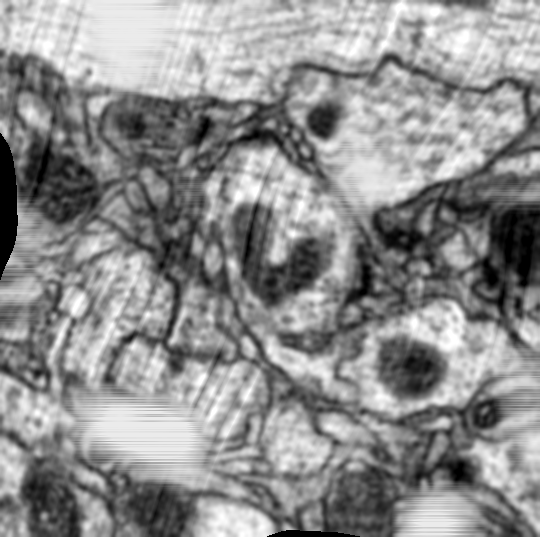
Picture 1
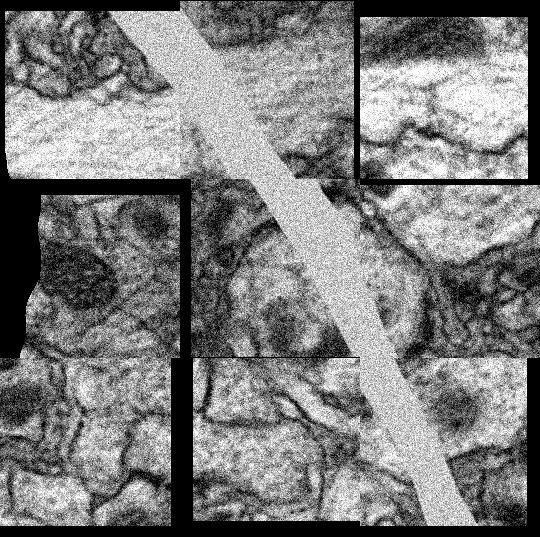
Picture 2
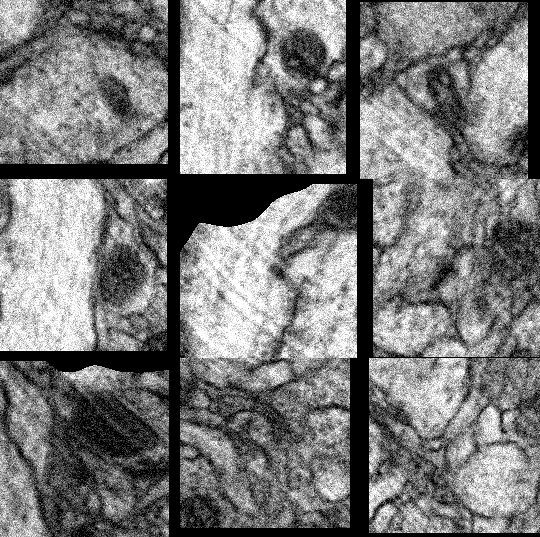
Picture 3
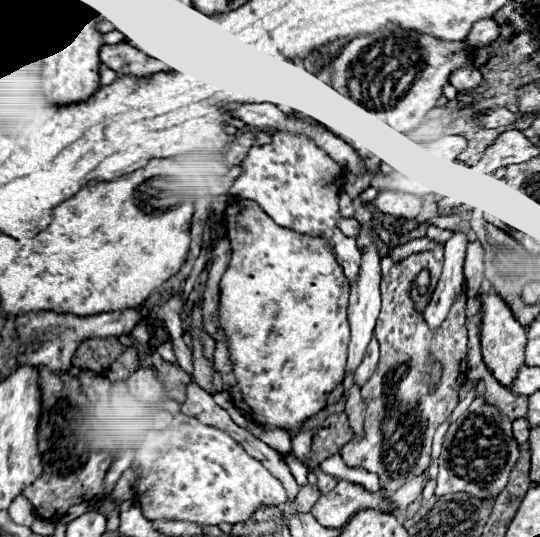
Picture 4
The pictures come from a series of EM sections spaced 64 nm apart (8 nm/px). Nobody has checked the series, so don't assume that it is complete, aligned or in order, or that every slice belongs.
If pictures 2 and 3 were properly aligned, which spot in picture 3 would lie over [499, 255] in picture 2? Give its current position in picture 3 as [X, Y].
[47, 500]

